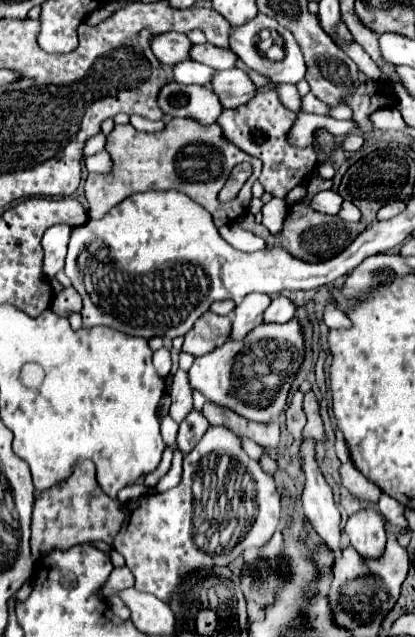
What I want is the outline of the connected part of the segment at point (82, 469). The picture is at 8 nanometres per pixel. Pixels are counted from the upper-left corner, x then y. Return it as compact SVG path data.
M80 461L76 463L70 479L40 493L34 501L32 537L30 537L32 559L36 561L38 557L44 557L54 549L64 551L74 545L90 541L104 541L112 545L112 539L116 537L116 531L120 529L122 521L124 513L120 511L120 503L116 499L108 499L108 495L104 495L100 485L96 483L94 463Z

